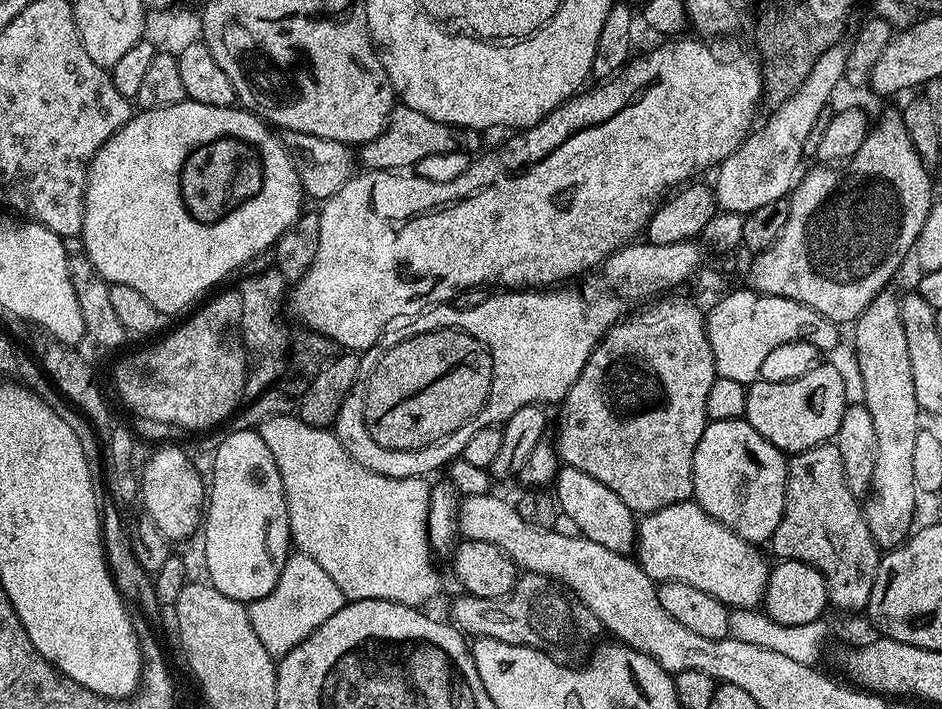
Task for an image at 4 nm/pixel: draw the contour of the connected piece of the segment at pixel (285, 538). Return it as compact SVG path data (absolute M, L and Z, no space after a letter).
M244 428L241 432L232 432L216 448L216 457L212 460L212 480L210 476L210 491L206 496L206 519L202 524L202 536L204 532L204 564L208 567L207 579L213 588L217 588L226 598L234 598L241 602L251 602L258 598L266 598L270 590L278 582L282 574L282 566L288 560L290 555L290 537L292 531L288 525L288 503L284 497L284 487L282 486L282 474L278 474L278 462L274 462L274 454L270 454L266 442L262 442L259 431Z

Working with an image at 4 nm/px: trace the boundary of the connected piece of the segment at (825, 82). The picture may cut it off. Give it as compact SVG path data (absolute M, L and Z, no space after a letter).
M837 42L828 47L818 62L811 68L809 74L803 80L802 85L787 99L782 106L773 109L769 115L770 118L759 130L755 129L749 133L742 146L734 153L728 155L716 170L716 184L714 183L713 195L716 198L717 205L725 212L739 212L741 215L747 215L758 209L760 206L766 206L769 202L776 202L785 199L790 193L797 181L800 169L800 162L808 138L815 128L830 96L842 84L845 79L847 68L847 56L849 47L842 42Z

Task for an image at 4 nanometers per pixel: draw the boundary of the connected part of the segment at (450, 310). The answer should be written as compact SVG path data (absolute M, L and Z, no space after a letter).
M500 290L497 296L488 296L485 300L469 303L466 308L458 308L455 303L433 304L419 316L413 316L407 322L400 322L391 330L380 337L379 347L387 350L393 344L401 340L410 339L411 336L418 335L420 332L438 331L440 328L455 328L472 335L484 344L484 348L489 352L493 364L492 385L490 394L478 410L475 420L468 420L454 434L442 438L425 448L418 450L394 450L386 446L378 446L374 442L372 432L367 429L364 421L364 401L359 395L353 394L344 399L344 405L338 410L334 431L338 442L346 446L346 454L354 458L366 470L374 470L374 474L382 474L386 478L418 478L419 476L431 477L431 472L447 469L453 460L463 457L466 450L466 442L478 434L478 430L483 428L494 428L502 426L522 406L538 404L541 406L559 405L564 396L574 386L578 374L582 374L582 366L590 358L590 354L596 349L596 343L600 341L607 332L612 329L612 325L617 323L625 315L625 301L619 295L612 296L583 296L580 292L560 292L564 290Z

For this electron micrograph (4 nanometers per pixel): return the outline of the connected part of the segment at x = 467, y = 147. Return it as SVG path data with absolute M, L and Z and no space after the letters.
M400 106L393 111L382 134L359 149L358 160L368 170L408 170L411 164L420 164L431 156L444 156L447 152L479 153L480 136L481 133L475 128L463 129L457 128L455 124L434 122L434 118L418 114L418 110Z

